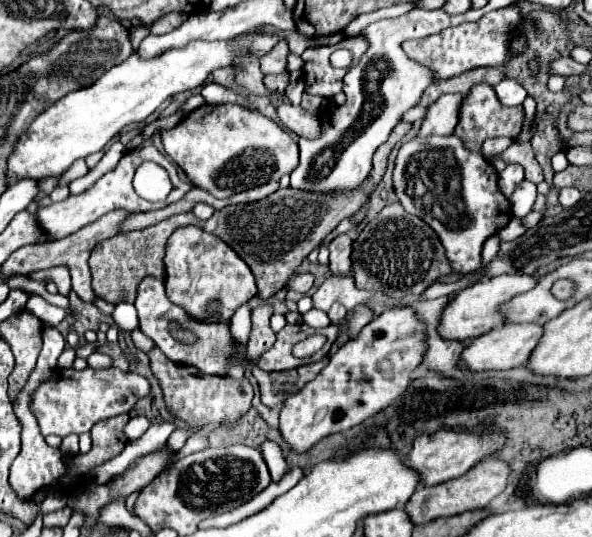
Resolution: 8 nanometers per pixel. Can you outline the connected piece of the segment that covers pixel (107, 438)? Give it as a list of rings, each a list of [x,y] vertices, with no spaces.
[[[117,415],[105,421],[99,421],[91,427],[89,435],[91,435],[91,451],[87,455],[75,455],[73,465],[77,467],[79,473],[87,473],[93,467],[109,461],[111,457],[115,457],[123,445],[126,445],[127,439],[123,434],[123,425],[129,421],[129,415]]]

